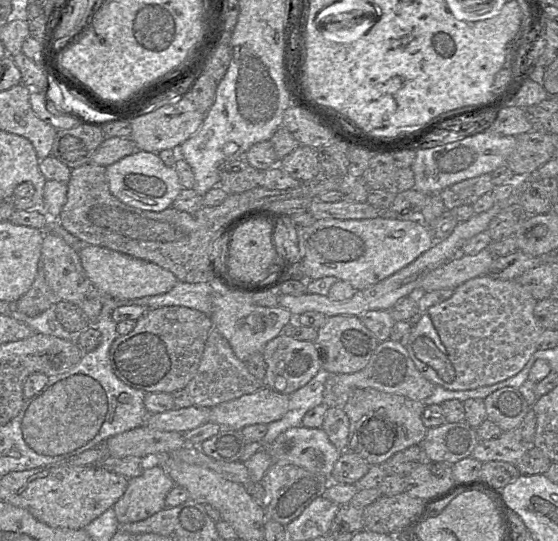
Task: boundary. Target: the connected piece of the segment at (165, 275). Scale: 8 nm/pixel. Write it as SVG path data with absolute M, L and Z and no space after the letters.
M85 245L78 251L78 254L84 272L103 296L133 300L167 293L178 282L172 272L155 263L137 259L109 248Z

